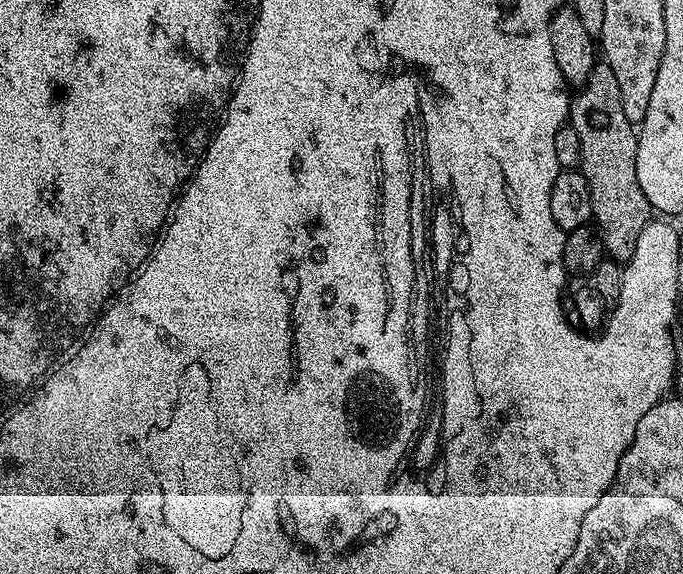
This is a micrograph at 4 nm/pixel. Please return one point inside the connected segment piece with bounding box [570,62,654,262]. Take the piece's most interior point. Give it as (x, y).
(620, 212)

